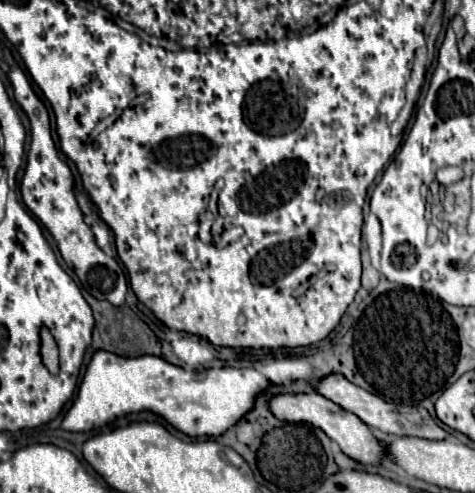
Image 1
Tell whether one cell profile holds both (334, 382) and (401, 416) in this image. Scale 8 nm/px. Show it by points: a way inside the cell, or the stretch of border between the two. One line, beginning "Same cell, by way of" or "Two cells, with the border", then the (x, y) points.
Same cell, by way of (368, 404)

